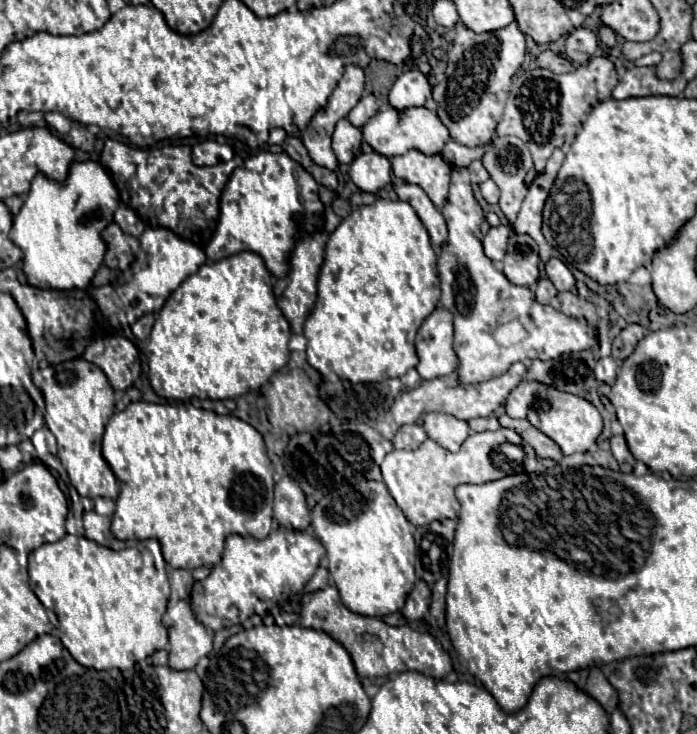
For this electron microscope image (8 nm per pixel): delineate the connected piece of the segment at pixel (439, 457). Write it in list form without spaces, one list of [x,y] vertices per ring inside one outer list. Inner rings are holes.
[[[508,428],[470,434],[456,454],[428,438],[416,450],[392,450],[384,458],[384,482],[408,522],[414,526],[424,526],[444,518],[458,518],[460,508],[454,500],[454,488],[458,484],[484,484],[510,474],[536,470],[538,458],[534,450]],[[528,456],[532,456],[530,464],[526,462]]]

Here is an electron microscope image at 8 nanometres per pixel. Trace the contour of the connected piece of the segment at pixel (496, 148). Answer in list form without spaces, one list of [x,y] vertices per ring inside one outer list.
[[[496,136],[490,150],[482,156],[482,164],[490,178],[500,188],[500,210],[512,224],[516,220],[522,200],[528,192],[524,184],[526,172],[532,168],[530,152],[516,136]]]

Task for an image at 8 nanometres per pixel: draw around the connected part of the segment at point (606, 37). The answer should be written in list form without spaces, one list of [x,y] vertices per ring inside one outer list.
[[[604,24],[598,28],[598,38],[600,38],[600,42],[606,44],[608,48],[612,48],[612,46],[616,44],[616,34],[614,34],[614,30],[608,28],[608,26],[604,26]]]

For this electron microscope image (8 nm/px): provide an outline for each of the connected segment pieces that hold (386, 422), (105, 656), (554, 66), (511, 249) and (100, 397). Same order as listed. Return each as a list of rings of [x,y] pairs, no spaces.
[[[516,362],[506,374],[492,378],[488,382],[482,384],[460,384],[456,378],[434,378],[434,380],[424,380],[420,386],[408,390],[400,400],[394,402],[394,406],[390,408],[390,412],[384,416],[384,420],[378,424],[378,430],[382,432],[384,438],[392,440],[394,432],[402,426],[402,424],[422,424],[424,416],[428,412],[444,412],[450,416],[456,416],[460,420],[472,420],[478,416],[490,416],[494,414],[494,410],[498,410],[508,394],[520,384],[522,376],[526,374],[526,366],[522,362]]]
[[[66,534],[62,540],[54,544],[42,544],[34,552],[30,552],[28,575],[32,592],[46,608],[54,610],[58,616],[59,638],[62,644],[86,668],[128,670],[138,661],[146,659],[156,650],[162,650],[168,644],[168,630],[162,626],[162,616],[166,612],[166,602],[169,600],[171,588],[167,563],[163,558],[161,545],[156,539],[129,541],[123,550],[116,552],[84,536]]]
[[[544,52],[544,54],[540,54],[536,58],[536,62],[538,62],[540,68],[550,68],[556,74],[560,74],[560,72],[572,72],[574,70],[574,66],[566,58],[560,58],[556,52]]]
[[[512,234],[504,258],[504,274],[516,286],[532,286],[540,276],[536,242],[528,236]]]
[[[78,358],[36,370],[32,382],[46,400],[45,425],[58,440],[58,458],[66,468],[72,486],[80,496],[104,496],[114,500],[118,496],[118,480],[102,456],[104,426],[114,414],[114,390],[108,384],[106,374],[98,366]]]

